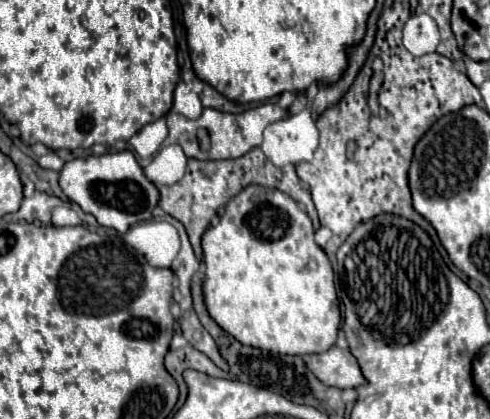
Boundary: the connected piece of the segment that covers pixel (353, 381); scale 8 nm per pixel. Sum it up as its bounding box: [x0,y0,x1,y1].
[306,346,366,388]

